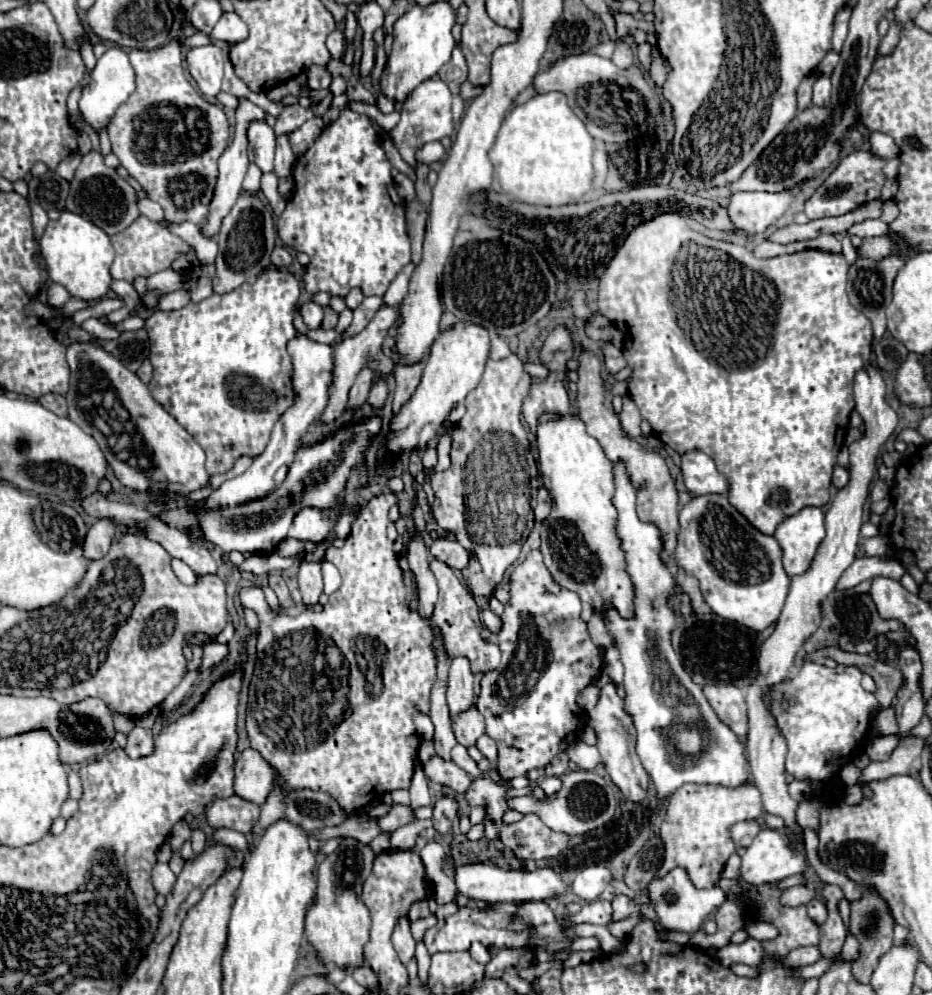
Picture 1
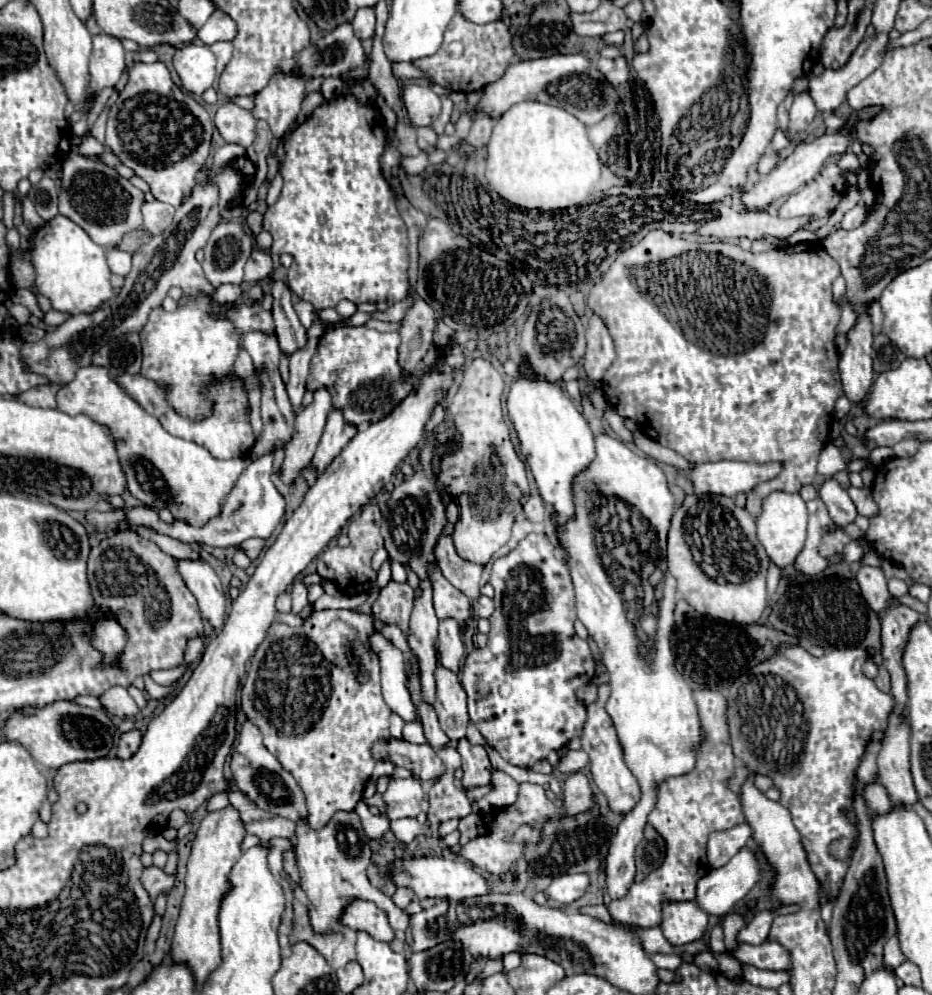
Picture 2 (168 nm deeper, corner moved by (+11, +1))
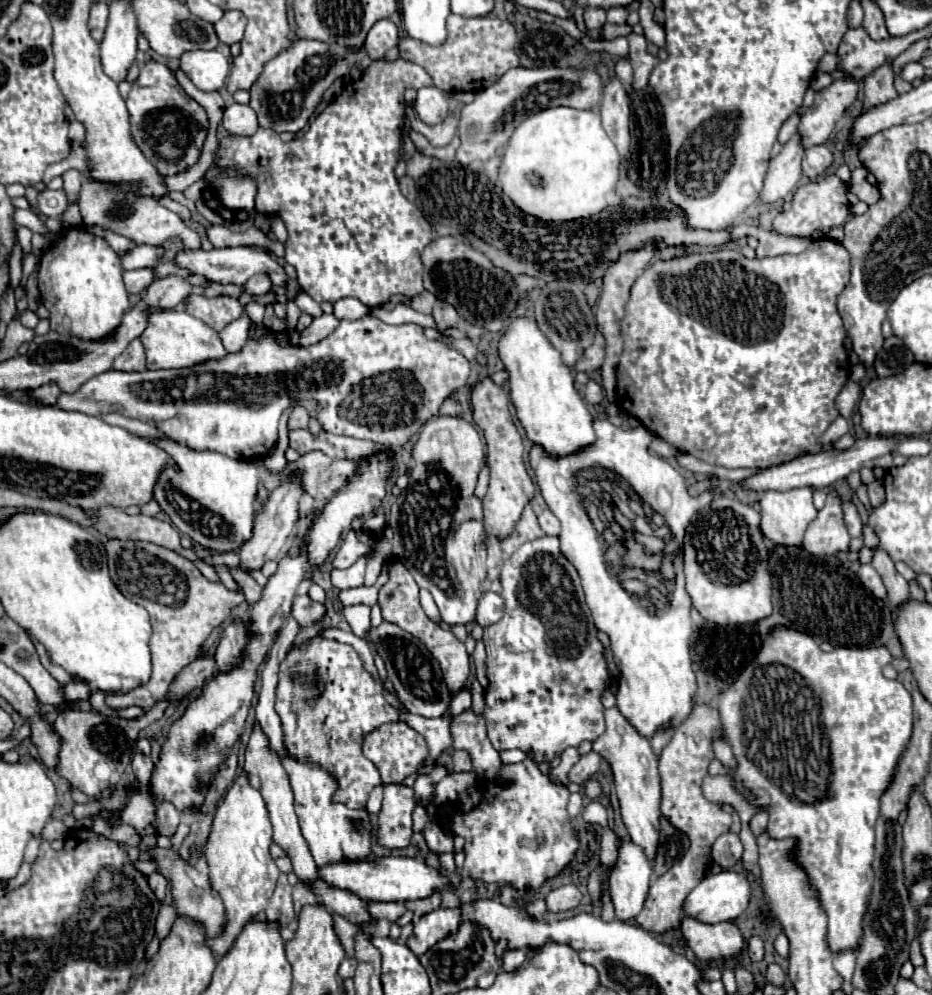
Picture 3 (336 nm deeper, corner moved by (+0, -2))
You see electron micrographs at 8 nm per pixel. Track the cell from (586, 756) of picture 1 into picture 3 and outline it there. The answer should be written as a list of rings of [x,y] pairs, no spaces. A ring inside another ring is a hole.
[[[590,752],[590,754],[582,756],[572,766],[572,770],[568,772],[568,780],[570,782],[576,782],[576,784],[584,784],[584,782],[592,780],[594,774],[598,772],[598,768],[600,768],[600,762],[602,762],[602,758],[600,758],[598,752]]]

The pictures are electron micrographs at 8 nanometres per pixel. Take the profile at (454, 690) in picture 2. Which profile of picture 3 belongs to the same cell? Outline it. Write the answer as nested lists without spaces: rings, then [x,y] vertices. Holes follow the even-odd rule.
[[[394,556],[390,562],[386,562],[386,572],[388,572],[388,582],[380,588],[378,592],[378,604],[382,610],[382,618],[386,622],[394,622],[398,624],[402,630],[410,632],[412,636],[416,636],[428,650],[430,654],[438,660],[444,680],[450,688],[450,692],[460,692],[466,686],[466,678],[468,678],[468,654],[466,654],[466,646],[452,634],[452,630],[444,630],[438,624],[434,624],[422,610],[420,606],[420,588],[416,584],[416,580],[412,578],[412,574],[408,574],[406,566]]]

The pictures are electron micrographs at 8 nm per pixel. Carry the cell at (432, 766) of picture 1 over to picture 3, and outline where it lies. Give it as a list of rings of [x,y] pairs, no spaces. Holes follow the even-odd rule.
[[[388,722],[384,726],[378,726],[376,730],[368,732],[362,742],[364,756],[378,768],[382,776],[382,784],[400,784],[404,778],[414,774],[414,770],[424,762],[428,756],[428,746],[422,734],[418,734],[414,728],[410,728],[406,722]]]

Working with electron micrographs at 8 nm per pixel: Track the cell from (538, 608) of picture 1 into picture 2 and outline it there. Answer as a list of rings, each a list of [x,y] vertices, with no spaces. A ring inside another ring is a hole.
[[[545,533],[527,535],[511,553],[497,559],[489,583],[495,589],[495,611],[489,617],[491,631],[485,649],[467,655],[461,685],[467,693],[469,715],[485,741],[511,765],[533,767],[549,751],[559,751],[571,737],[579,737],[585,723],[585,705],[577,701],[575,691],[589,683],[595,673],[587,641],[575,635],[575,591],[567,565],[555,557],[555,547]]]

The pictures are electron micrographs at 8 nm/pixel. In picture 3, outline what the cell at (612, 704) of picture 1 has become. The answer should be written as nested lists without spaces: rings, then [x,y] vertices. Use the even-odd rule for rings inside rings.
[[[608,708],[606,712],[606,732],[594,740],[594,750],[608,760],[616,794],[622,808],[622,820],[628,828],[630,840],[636,842],[648,854],[648,860],[654,860],[660,832],[660,776],[658,776],[658,758],[650,748],[648,738],[640,736],[636,728],[620,714],[620,710]]]

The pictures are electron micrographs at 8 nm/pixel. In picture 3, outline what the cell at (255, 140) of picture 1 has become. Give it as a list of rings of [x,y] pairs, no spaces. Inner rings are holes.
[[[238,102],[224,108],[222,124],[230,134],[238,134],[238,136],[252,136],[258,130],[256,112],[250,106]]]

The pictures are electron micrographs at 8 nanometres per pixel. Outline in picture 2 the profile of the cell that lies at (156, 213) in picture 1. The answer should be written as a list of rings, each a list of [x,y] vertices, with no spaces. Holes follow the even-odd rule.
[[[145,201],[141,213],[143,213],[145,231],[149,235],[159,235],[161,231],[165,231],[165,227],[169,227],[169,223],[173,223],[175,207],[161,201]]]

